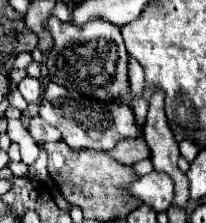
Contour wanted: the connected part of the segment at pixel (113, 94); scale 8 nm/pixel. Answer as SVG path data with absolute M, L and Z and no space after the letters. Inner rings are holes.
M52 16L48 20L48 28L56 44L46 60L52 82L64 88L76 88L82 96L100 102L116 102L130 92L128 52L124 48L120 26L114 26L102 18L92 18L78 26L72 22L60 22Z

